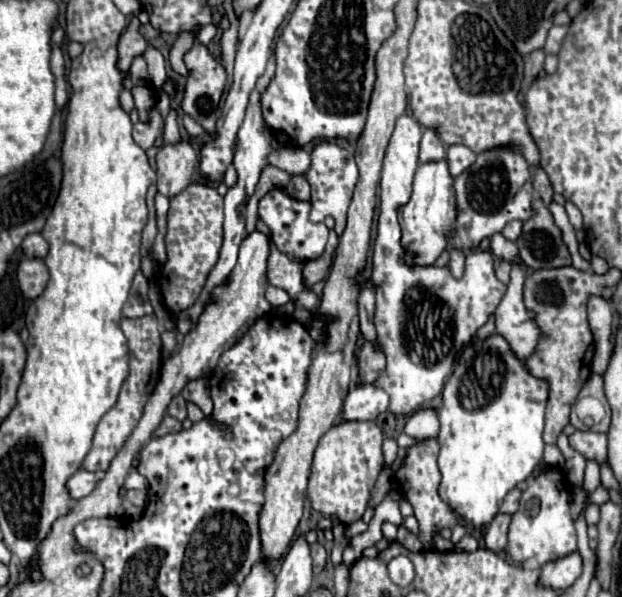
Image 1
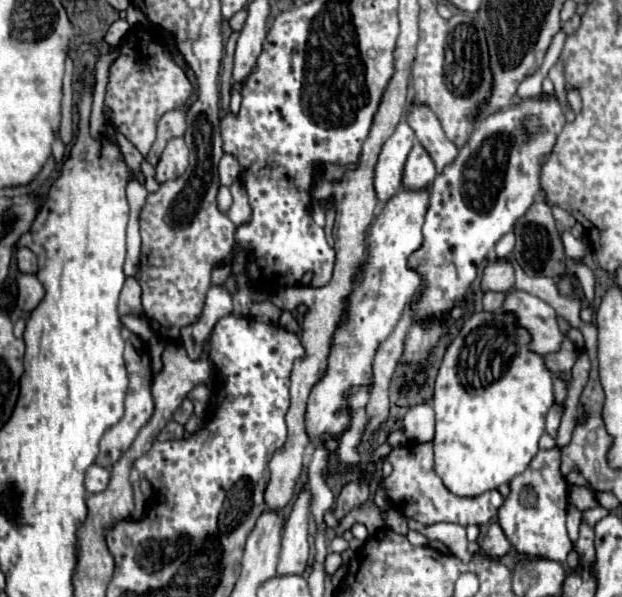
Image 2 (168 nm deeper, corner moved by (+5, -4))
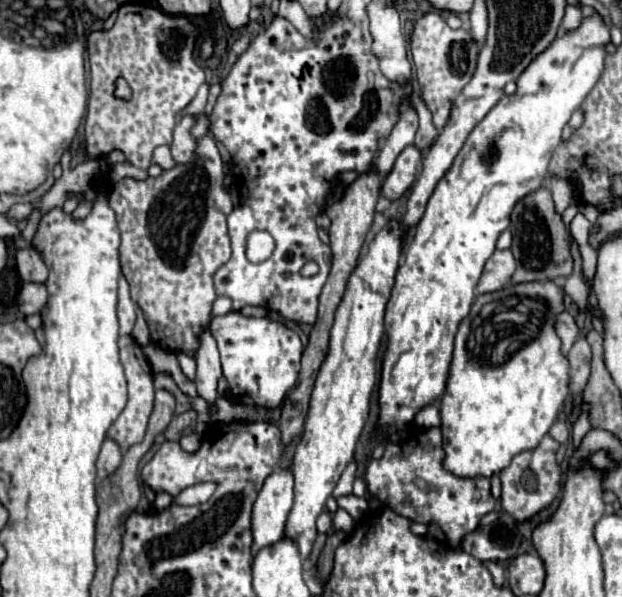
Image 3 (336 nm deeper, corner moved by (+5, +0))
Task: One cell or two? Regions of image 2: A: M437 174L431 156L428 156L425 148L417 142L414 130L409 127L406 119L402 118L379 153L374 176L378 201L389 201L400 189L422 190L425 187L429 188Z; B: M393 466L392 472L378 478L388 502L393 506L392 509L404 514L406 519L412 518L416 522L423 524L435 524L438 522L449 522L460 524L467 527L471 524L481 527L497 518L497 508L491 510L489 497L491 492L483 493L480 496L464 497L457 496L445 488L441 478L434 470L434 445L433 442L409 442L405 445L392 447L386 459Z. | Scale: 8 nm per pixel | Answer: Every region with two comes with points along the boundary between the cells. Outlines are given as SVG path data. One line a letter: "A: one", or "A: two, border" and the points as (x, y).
A: two, border (416, 141), (406, 155), (402, 168), (400, 178), (400, 186), (402, 188)
B: one

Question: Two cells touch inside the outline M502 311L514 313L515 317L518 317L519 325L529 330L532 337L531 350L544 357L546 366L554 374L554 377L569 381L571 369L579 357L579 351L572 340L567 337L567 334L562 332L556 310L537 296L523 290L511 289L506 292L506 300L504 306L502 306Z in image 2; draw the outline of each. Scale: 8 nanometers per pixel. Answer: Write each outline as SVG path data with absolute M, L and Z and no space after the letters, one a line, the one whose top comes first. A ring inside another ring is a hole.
M511 289L506 292L502 311L514 313L519 325L529 330L533 352L545 357L561 349L567 334L562 332L556 310L547 302L523 290Z
M568 337L563 340L562 347L558 352L546 354L544 360L547 368L554 374L554 377L569 381L571 376L571 369L577 358L579 351L575 344Z

